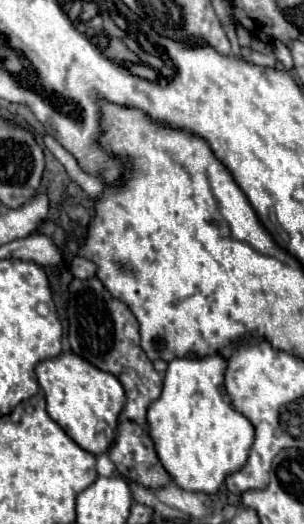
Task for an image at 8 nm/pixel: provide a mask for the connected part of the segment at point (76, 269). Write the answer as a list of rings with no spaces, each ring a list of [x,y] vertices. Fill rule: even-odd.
[[[74,257],[70,261],[70,273],[78,279],[88,279],[88,277],[94,277],[96,273],[96,267],[94,263],[90,263],[88,259],[82,259],[82,257]]]

